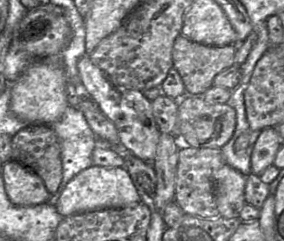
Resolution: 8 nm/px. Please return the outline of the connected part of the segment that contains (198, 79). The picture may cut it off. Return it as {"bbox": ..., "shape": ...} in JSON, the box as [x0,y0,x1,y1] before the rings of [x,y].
{"bbox":[172,34,236,96],"shape":[[[180,34],[172,47],[172,61],[173,68],[178,71],[185,86],[185,94],[201,96],[213,85],[217,74],[234,64],[235,53],[236,45],[207,46],[191,41]]]}

